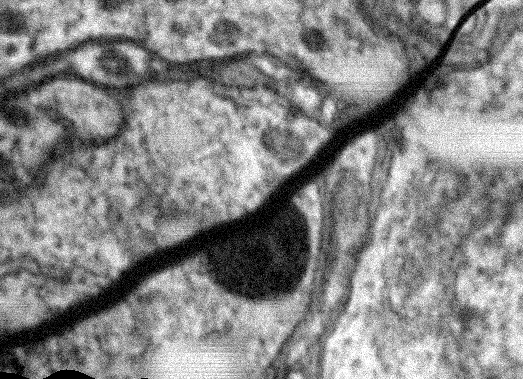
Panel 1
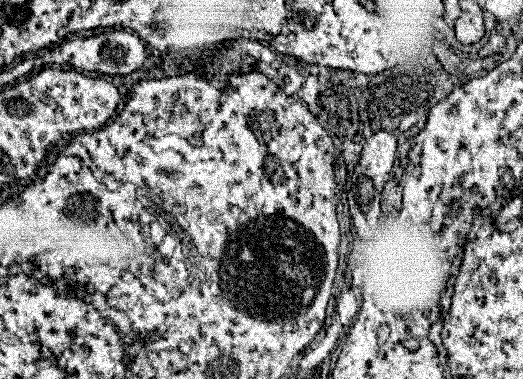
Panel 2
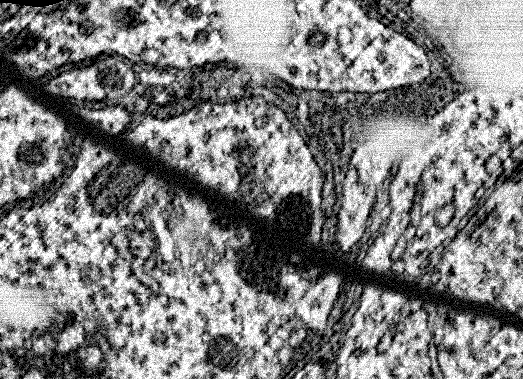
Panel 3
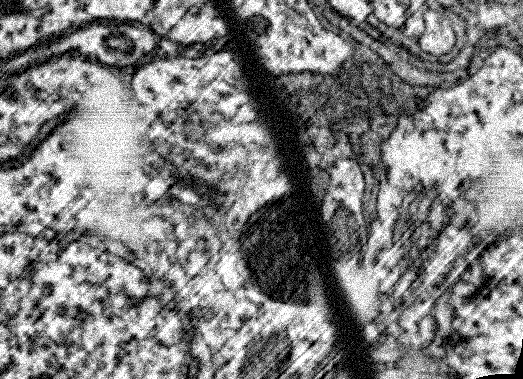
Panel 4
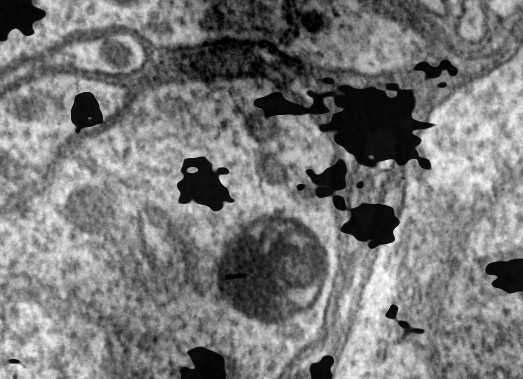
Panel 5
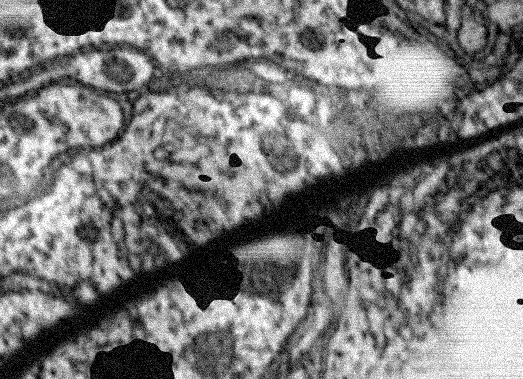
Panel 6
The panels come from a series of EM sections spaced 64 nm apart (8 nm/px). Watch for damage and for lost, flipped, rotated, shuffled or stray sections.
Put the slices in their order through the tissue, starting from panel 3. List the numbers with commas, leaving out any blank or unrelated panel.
3, 5, 2, 6, 1, 4

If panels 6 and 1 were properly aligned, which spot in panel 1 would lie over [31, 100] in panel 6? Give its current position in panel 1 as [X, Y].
[33, 96]

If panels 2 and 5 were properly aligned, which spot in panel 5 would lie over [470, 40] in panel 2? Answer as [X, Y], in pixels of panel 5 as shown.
[470, 40]

